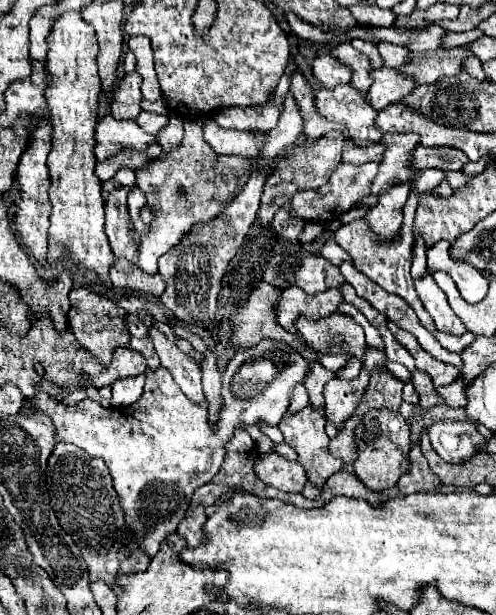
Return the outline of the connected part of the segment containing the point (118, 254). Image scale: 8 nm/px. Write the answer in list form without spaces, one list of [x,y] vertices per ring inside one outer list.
[[[120,188],[106,196],[106,236],[114,252],[114,258],[126,258],[132,264],[136,264],[138,246],[132,242],[132,230],[128,228],[128,192],[128,188]]]

